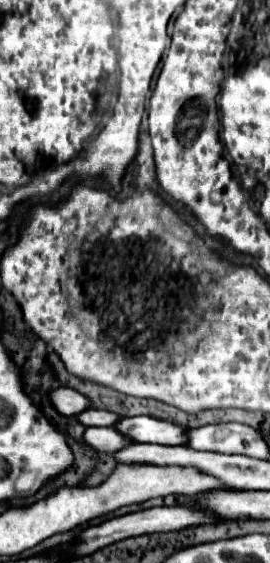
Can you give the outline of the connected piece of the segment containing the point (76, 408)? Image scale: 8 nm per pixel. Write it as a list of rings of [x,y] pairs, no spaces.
[[[70,387],[50,389],[48,391],[48,401],[60,415],[66,415],[66,417],[78,415],[78,413],[82,413],[90,407],[90,401],[82,393],[74,391]]]

